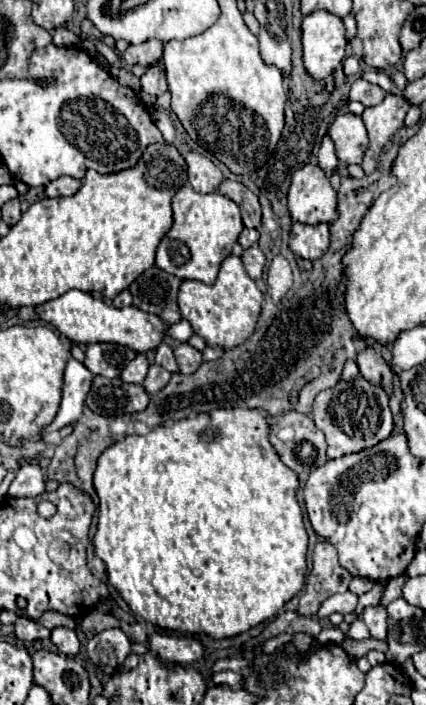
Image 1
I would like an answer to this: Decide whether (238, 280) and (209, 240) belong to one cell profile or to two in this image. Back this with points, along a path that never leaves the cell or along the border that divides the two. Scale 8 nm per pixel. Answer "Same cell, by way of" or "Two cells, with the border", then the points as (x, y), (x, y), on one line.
Two cells, with the border (183, 280), (196, 280), (202, 281), (206, 285), (213, 285), (216, 282), (222, 261), (232, 254)

